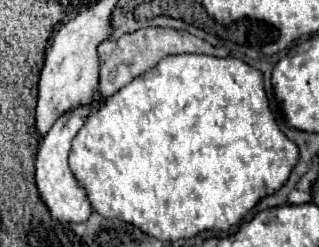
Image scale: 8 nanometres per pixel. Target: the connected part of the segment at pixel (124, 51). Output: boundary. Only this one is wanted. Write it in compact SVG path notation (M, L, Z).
M139 28L131 34L123 34L117 40L103 40L97 46L97 52L99 52L99 98L101 100L105 100L107 96L111 96L119 88L123 88L125 84L129 84L129 80L133 80L133 76L139 76L141 72L147 72L149 68L153 68L165 56L185 54L185 52L209 54L209 56L217 56L217 58L229 56L227 48L215 48L197 36L193 36L185 30L175 30L175 28Z

